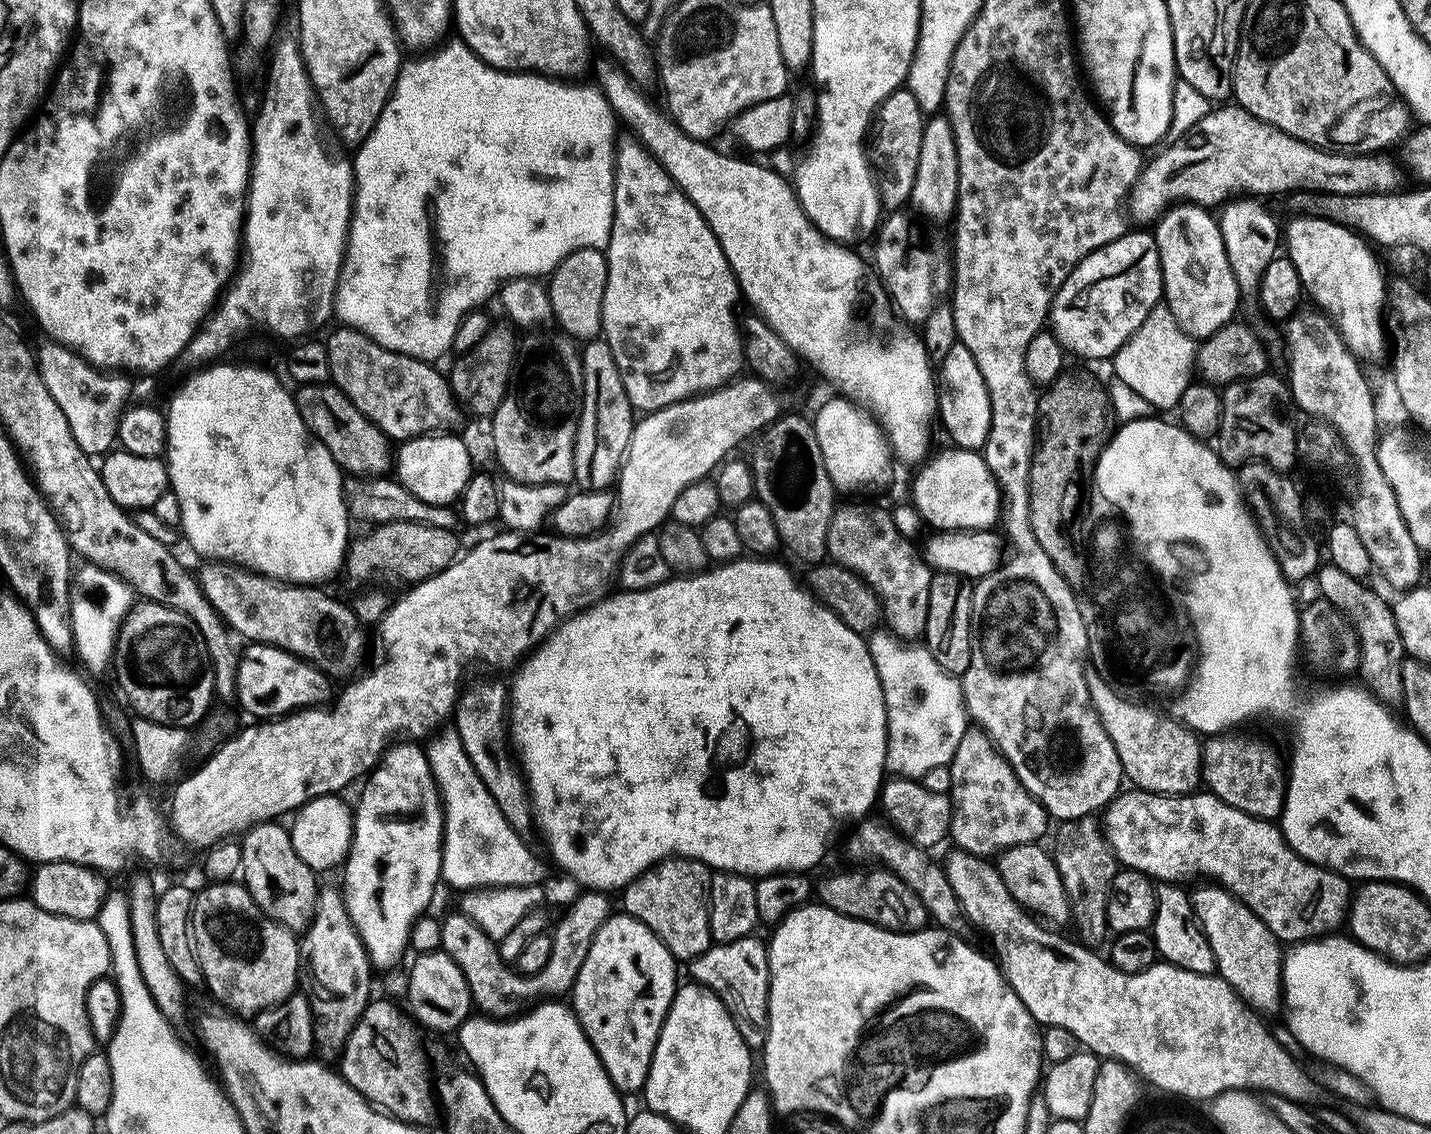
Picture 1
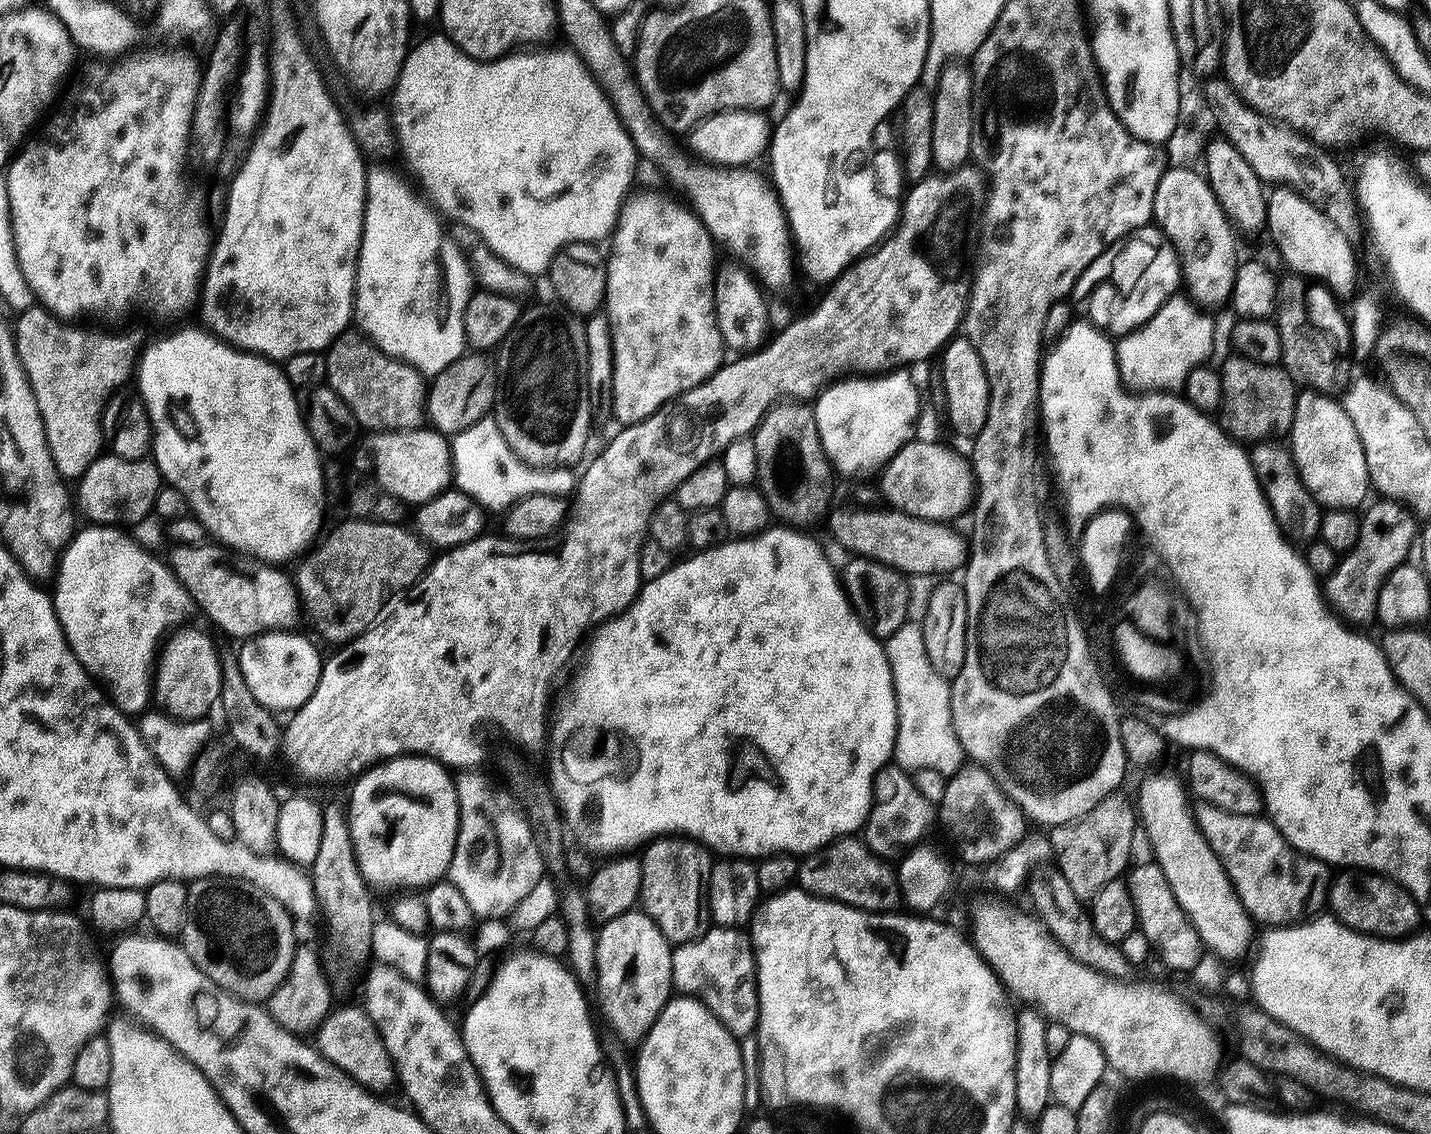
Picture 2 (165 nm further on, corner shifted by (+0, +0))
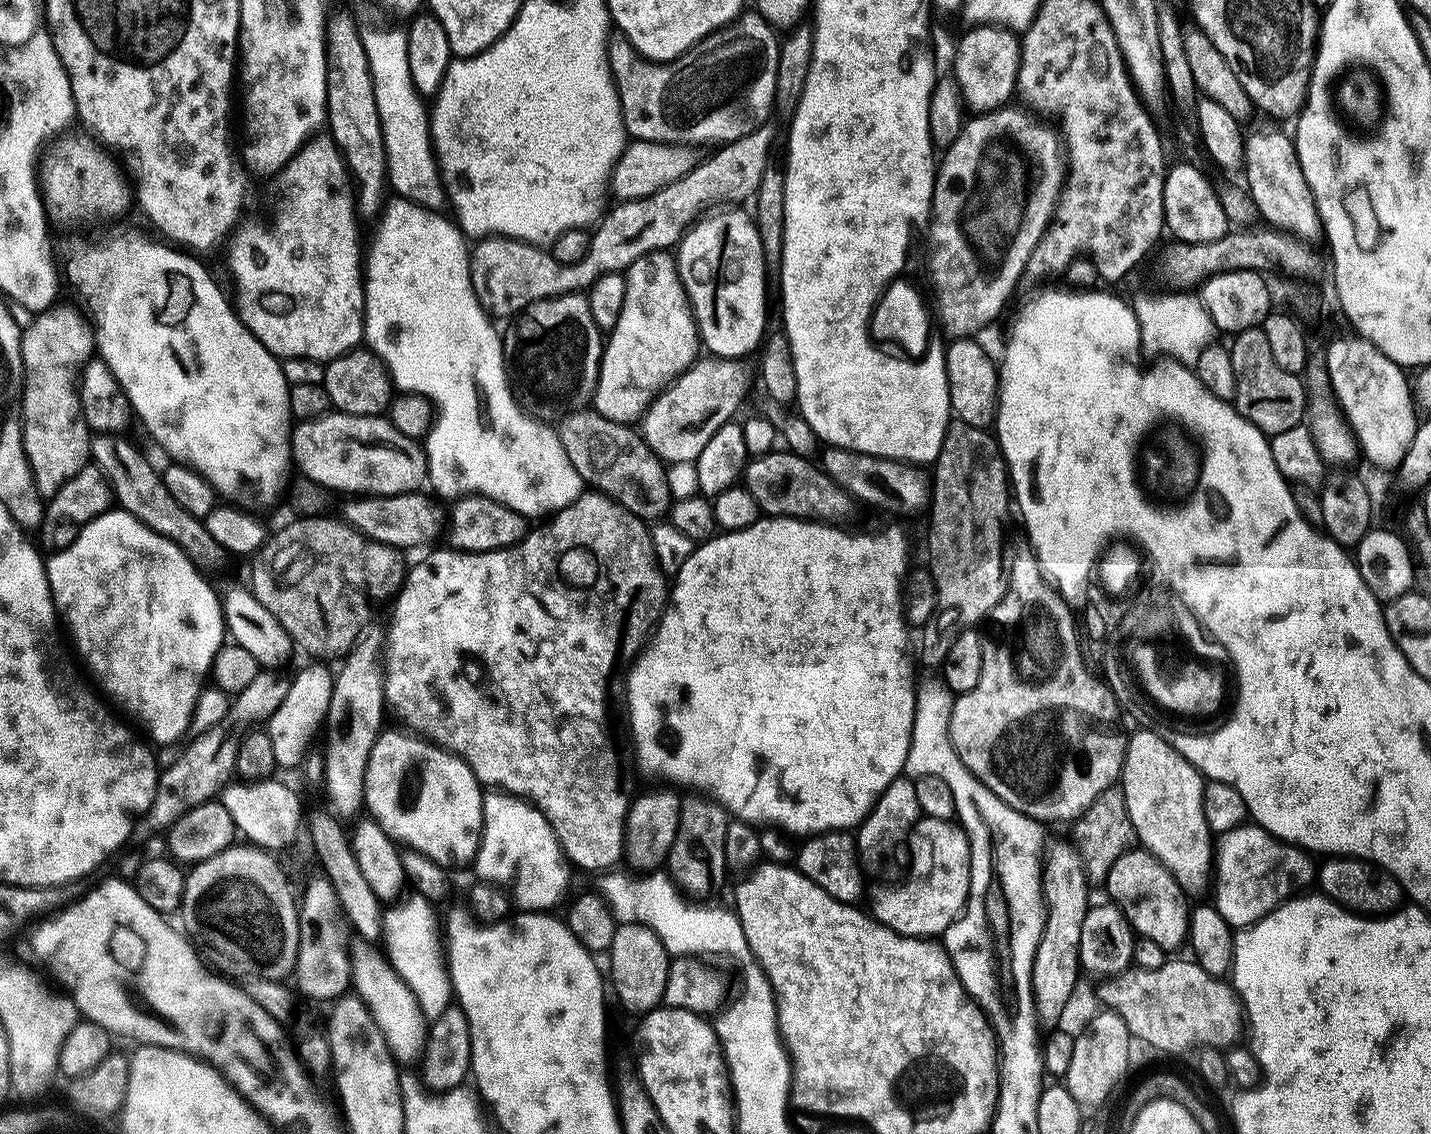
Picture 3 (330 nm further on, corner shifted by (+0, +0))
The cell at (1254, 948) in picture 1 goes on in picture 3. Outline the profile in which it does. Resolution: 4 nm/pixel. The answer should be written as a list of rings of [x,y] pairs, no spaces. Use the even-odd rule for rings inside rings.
[[[1136,730],[1133,736],[1129,735],[1126,740],[1126,747],[1124,750],[1124,770],[1122,773],[1122,787],[1124,790],[1124,797],[1126,798],[1126,810],[1130,814],[1130,822],[1136,831],[1136,839],[1147,851],[1151,852],[1153,856],[1160,859],[1166,866],[1166,870],[1170,870],[1170,874],[1178,882],[1178,886],[1189,897],[1195,898],[1200,896],[1204,891],[1209,891],[1210,877],[1214,872],[1214,833],[1208,829],[1208,823],[1204,817],[1202,810],[1202,794],[1204,793],[1204,785],[1206,783],[1205,777],[1200,775],[1199,770],[1189,762],[1186,758],[1182,758],[1182,754],[1178,754],[1178,750],[1170,747],[1164,738],[1153,732],[1147,730]]]

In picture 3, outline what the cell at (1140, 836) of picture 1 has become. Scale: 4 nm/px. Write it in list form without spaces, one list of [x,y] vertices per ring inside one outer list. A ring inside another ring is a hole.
[[[1245,822],[1229,832],[1219,833],[1214,844],[1214,907],[1231,929],[1248,928],[1280,907],[1293,894],[1307,889],[1304,887],[1311,880],[1313,883],[1318,868],[1315,863],[1312,865],[1311,859],[1313,860],[1313,857],[1305,849],[1298,848],[1295,844],[1287,844],[1285,840],[1270,835],[1265,828],[1252,822]]]

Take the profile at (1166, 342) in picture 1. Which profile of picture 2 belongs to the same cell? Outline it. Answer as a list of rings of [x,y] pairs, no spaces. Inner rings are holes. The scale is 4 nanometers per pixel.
[[[1177,294],[1164,303],[1140,328],[1127,336],[1119,337],[1116,344],[1116,364],[1120,367],[1120,378],[1129,389],[1137,393],[1166,392],[1183,389],[1190,370],[1201,367],[1212,352],[1216,340],[1216,324],[1207,316],[1205,309],[1184,294]]]

